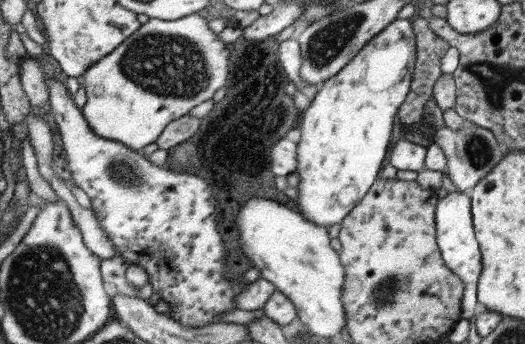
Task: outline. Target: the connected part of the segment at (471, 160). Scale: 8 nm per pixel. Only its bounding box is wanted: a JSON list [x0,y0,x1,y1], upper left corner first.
[431,123,504,193]

